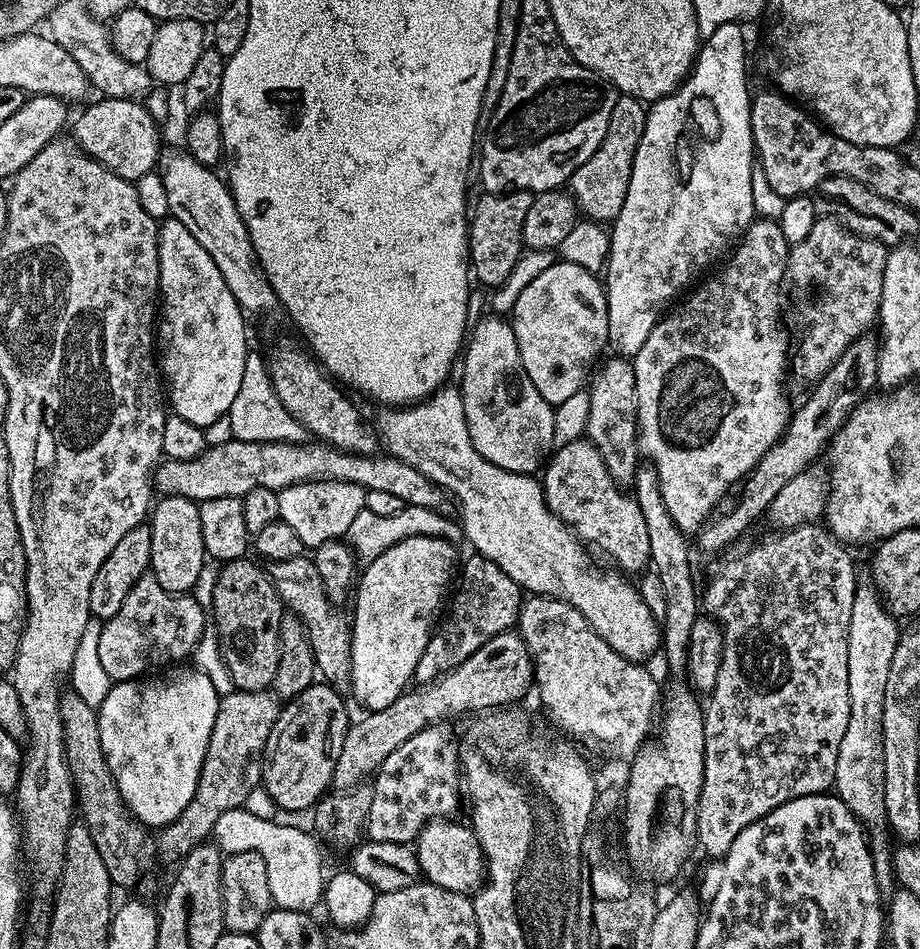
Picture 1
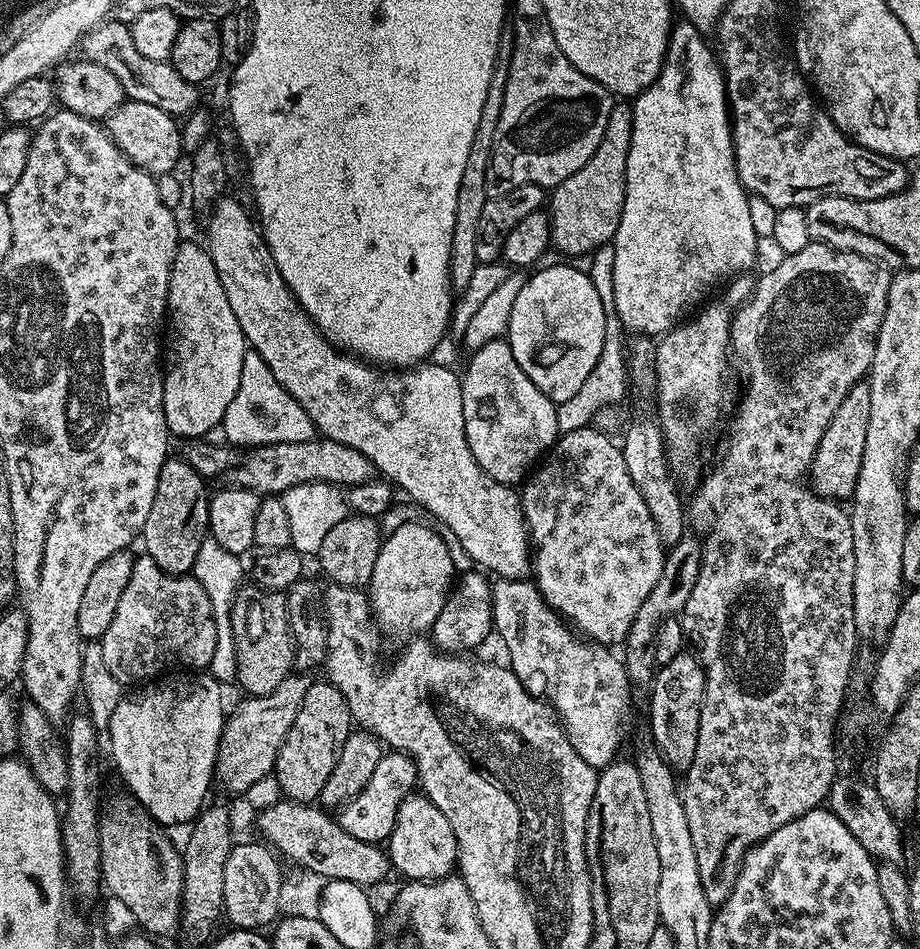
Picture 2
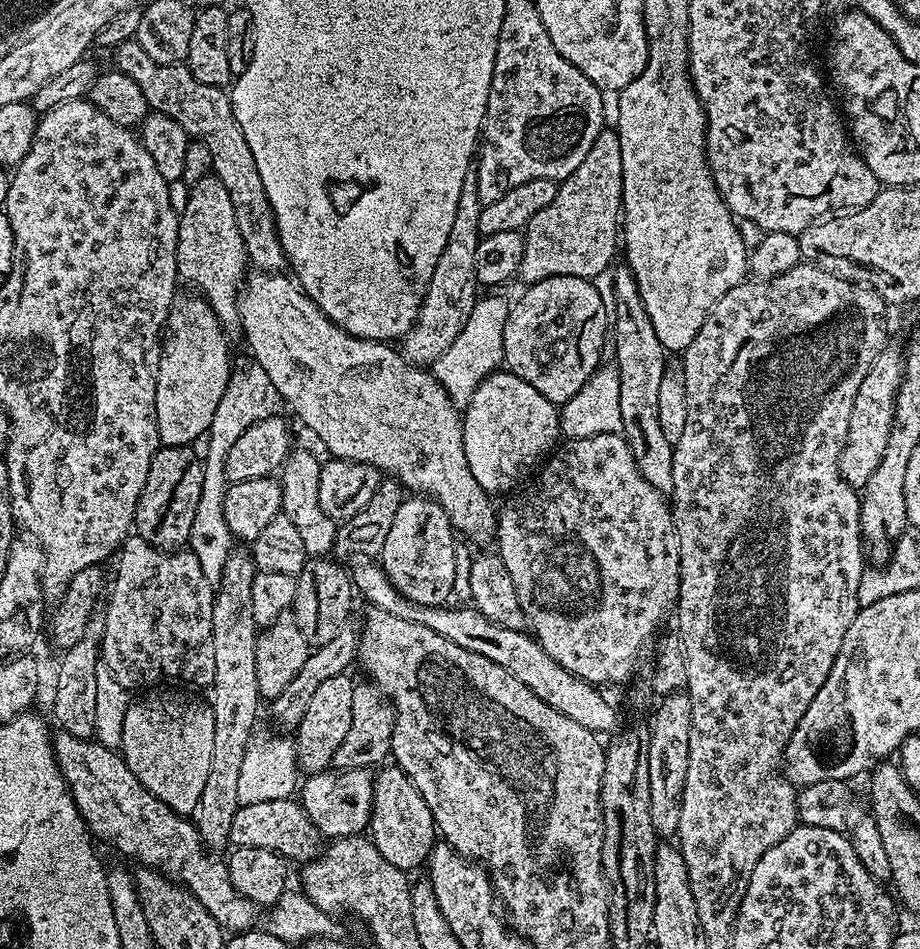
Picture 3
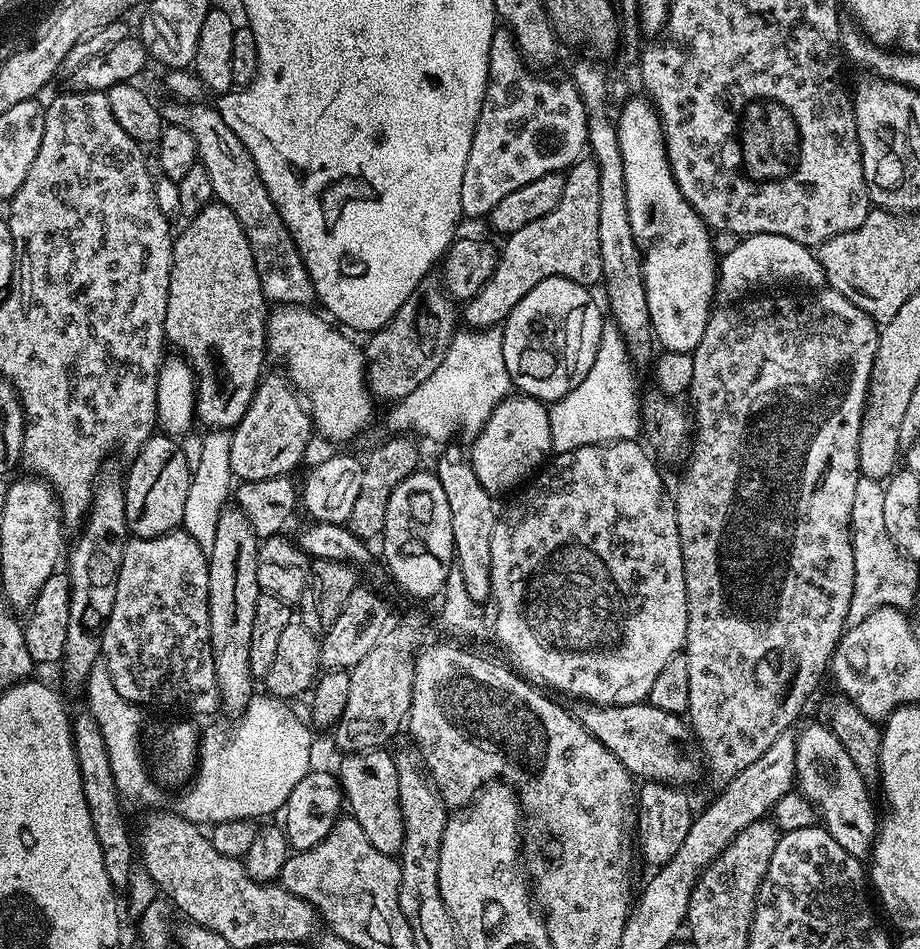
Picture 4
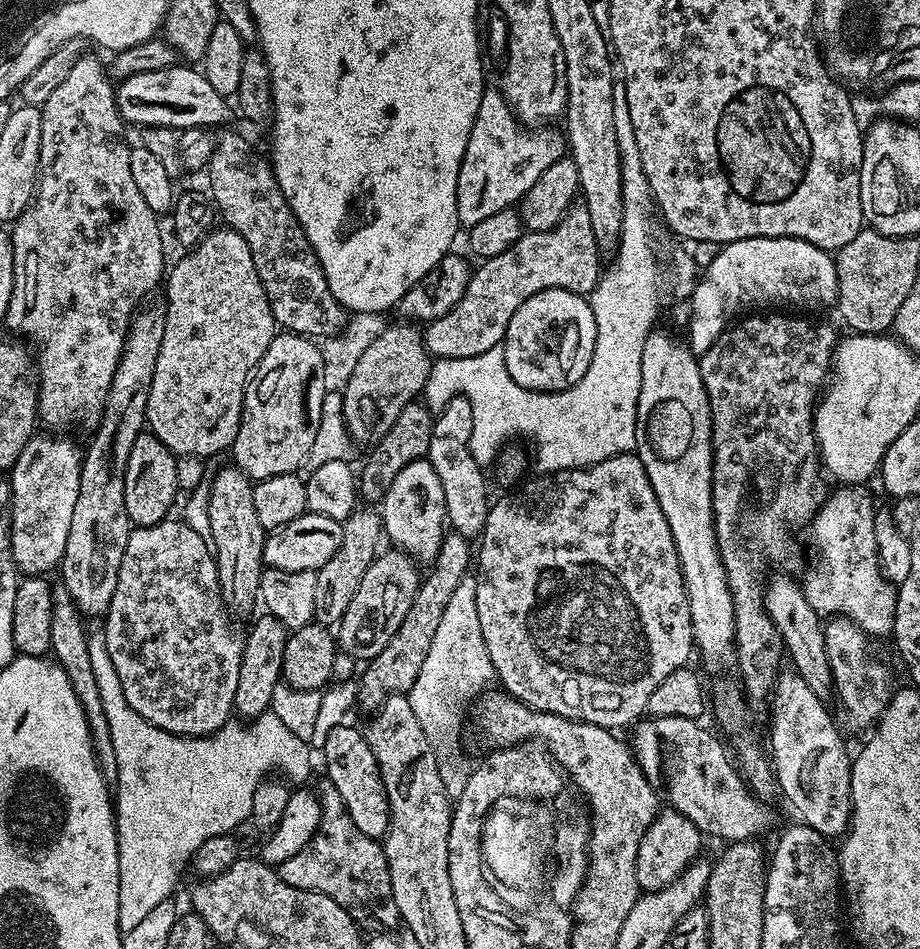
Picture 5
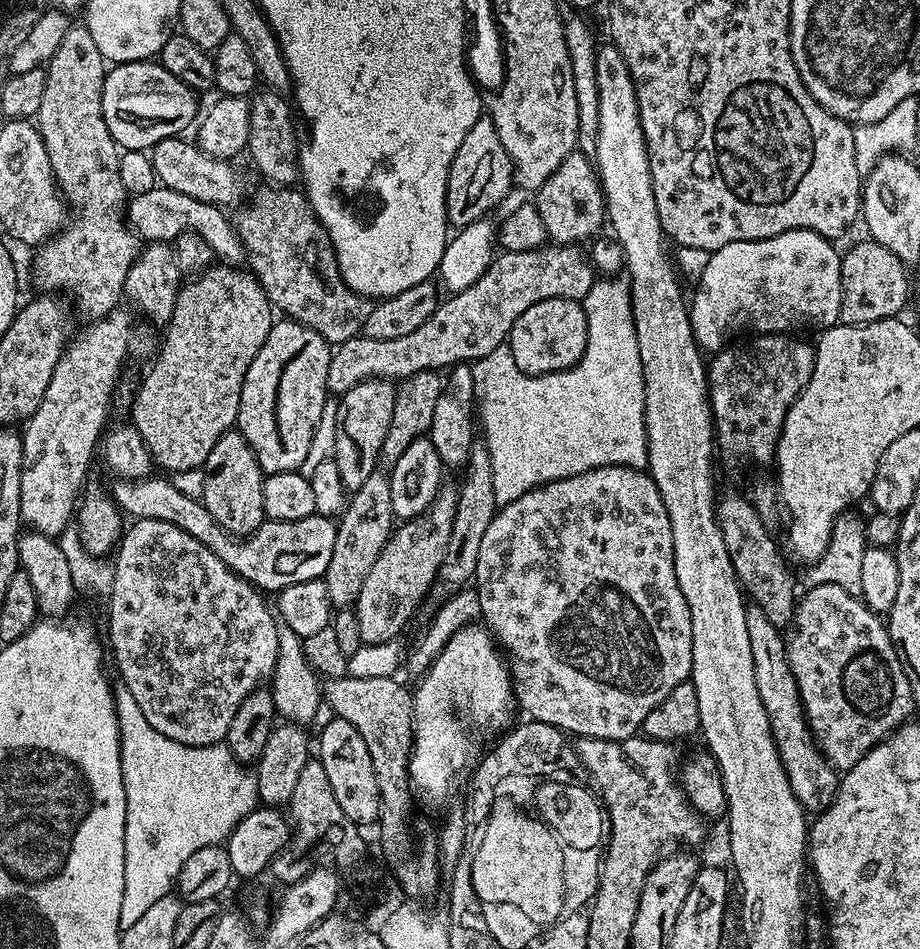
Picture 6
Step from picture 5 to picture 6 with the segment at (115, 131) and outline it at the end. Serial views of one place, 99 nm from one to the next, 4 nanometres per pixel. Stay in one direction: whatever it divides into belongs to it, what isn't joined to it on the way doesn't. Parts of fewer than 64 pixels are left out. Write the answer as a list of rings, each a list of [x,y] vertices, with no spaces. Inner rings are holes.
[[[79,26],[79,27],[80,28],[70,29],[69,32],[66,33],[65,36],[61,38],[60,45],[57,46],[56,53],[54,53],[52,56],[52,61],[50,61],[49,64],[47,61],[46,71],[48,73],[48,77],[46,78],[46,90],[42,94],[42,106],[36,112],[35,117],[34,117],[35,123],[38,125],[38,127],[40,129],[40,137],[42,138],[42,142],[46,146],[46,154],[50,158],[50,166],[52,167],[52,173],[54,174],[54,178],[56,179],[56,186],[57,186],[57,188],[60,189],[60,195],[66,201],[67,207],[69,209],[71,209],[71,211],[72,211],[72,208],[74,211],[76,211],[76,217],[74,217],[73,220],[71,217],[71,219],[69,219],[67,221],[67,223],[65,223],[63,228],[59,229],[59,231],[57,231],[55,233],[55,235],[53,235],[51,238],[45,240],[43,244],[39,245],[39,247],[37,247],[35,249],[36,257],[34,257],[32,260],[32,272],[34,275],[36,275],[37,282],[40,283],[42,287],[44,287],[41,289],[43,289],[43,291],[45,293],[64,294],[64,293],[60,293],[60,292],[69,292],[69,294],[72,295],[73,301],[71,300],[71,303],[74,305],[74,308],[75,308],[74,303],[76,303],[77,310],[80,311],[82,315],[89,316],[87,318],[89,321],[95,322],[95,321],[98,321],[101,318],[103,318],[103,316],[107,316],[109,312],[117,311],[119,304],[116,304],[116,303],[118,303],[119,300],[122,300],[122,297],[124,296],[124,283],[126,282],[126,274],[130,274],[130,266],[134,263],[134,261],[136,261],[136,256],[140,252],[142,244],[141,244],[141,241],[138,239],[136,233],[133,232],[132,229],[129,228],[126,223],[126,193],[124,191],[124,187],[122,186],[122,174],[118,174],[118,162],[120,161],[121,149],[118,147],[118,145],[116,143],[116,139],[114,139],[114,137],[112,137],[112,135],[110,134],[110,126],[106,126],[106,118],[102,114],[102,86],[104,85],[104,78],[106,75],[106,61],[105,61],[104,55],[102,55],[102,53],[98,50],[98,46],[94,42],[94,38],[90,38],[90,34],[88,33],[87,27],[84,27],[84,26]]]

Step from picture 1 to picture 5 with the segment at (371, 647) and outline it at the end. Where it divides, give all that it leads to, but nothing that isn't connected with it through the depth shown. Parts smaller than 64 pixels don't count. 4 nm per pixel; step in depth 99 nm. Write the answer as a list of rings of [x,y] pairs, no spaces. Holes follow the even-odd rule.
[[[426,458],[415,460],[394,478],[393,485],[380,502],[380,513],[383,533],[387,539],[389,537],[395,543],[393,545],[397,549],[407,552],[413,559],[420,562],[423,560],[431,562],[436,559],[441,542],[446,535],[447,516],[442,482]]]

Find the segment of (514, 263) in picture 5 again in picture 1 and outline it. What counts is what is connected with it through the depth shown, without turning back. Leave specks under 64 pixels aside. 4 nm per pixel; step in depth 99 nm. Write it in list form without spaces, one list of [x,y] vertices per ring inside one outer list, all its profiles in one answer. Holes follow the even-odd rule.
[[[617,95],[614,111],[610,113],[610,126],[606,126],[600,148],[594,150],[582,166],[578,166],[570,181],[576,207],[589,221],[612,222],[622,210],[622,202],[626,202],[626,190],[630,186],[630,174],[634,170],[634,154],[638,150],[638,142],[642,142],[647,117],[648,108],[636,97]]]

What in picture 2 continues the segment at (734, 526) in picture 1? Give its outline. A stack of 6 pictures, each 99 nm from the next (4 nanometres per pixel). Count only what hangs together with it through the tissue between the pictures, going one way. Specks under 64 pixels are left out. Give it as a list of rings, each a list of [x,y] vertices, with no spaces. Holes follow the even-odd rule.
[[[685,538],[665,555],[662,578],[658,578],[654,590],[650,590],[646,602],[642,602],[642,606],[628,631],[628,639],[622,648],[624,668],[628,671],[628,679],[632,681],[633,685],[651,685],[658,671],[656,628],[666,618],[683,613],[686,598],[690,598],[690,594],[694,590],[694,582],[698,580],[701,551],[702,544],[699,539]]]

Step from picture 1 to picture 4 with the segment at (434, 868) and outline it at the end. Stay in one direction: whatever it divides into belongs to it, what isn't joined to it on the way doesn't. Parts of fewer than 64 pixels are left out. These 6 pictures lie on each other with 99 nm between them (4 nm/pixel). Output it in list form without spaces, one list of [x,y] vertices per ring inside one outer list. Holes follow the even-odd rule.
[[[388,750],[350,752],[343,757],[338,779],[353,820],[362,826],[370,846],[382,854],[395,857],[404,844],[404,819],[398,798],[398,774],[393,753]]]

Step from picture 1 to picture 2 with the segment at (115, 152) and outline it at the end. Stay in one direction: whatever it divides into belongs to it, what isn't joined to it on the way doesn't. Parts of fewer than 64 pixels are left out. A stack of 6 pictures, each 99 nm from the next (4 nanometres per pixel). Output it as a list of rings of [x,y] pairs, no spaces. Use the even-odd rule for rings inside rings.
[[[125,99],[118,110],[108,115],[106,121],[108,136],[142,170],[157,178],[177,171],[176,163],[182,157],[180,147],[180,124],[177,117],[166,110],[158,110],[158,106],[150,106],[146,102]]]

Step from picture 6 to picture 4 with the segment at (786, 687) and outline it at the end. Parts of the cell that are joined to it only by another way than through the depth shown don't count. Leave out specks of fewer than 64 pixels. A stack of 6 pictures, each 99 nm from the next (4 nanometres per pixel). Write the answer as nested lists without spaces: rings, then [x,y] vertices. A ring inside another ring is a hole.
[[[827,723],[808,724],[796,736],[796,784],[818,813],[819,823],[846,850],[846,854],[864,858],[871,853],[878,831],[878,812],[872,809],[869,781],[858,774],[858,766],[838,742]]]

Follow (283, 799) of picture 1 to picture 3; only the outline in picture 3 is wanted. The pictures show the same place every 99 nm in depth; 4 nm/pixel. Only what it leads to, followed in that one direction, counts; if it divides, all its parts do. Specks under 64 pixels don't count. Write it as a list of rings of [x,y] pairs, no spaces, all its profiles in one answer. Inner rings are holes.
[[[351,675],[326,678],[318,691],[310,697],[310,706],[306,706],[306,714],[302,714],[302,722],[294,729],[296,746],[295,767],[304,774],[323,772],[332,768],[332,759],[342,746],[342,738],[350,731],[350,709],[354,706],[354,690],[356,684]]]

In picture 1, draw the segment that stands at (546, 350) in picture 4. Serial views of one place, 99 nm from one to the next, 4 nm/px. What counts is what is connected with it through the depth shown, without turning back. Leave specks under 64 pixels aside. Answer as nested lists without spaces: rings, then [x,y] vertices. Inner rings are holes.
[[[557,262],[542,270],[542,274],[518,294],[510,323],[526,374],[542,398],[557,406],[589,383],[590,373],[601,359],[600,351],[609,347],[605,285],[597,273],[582,266]]]

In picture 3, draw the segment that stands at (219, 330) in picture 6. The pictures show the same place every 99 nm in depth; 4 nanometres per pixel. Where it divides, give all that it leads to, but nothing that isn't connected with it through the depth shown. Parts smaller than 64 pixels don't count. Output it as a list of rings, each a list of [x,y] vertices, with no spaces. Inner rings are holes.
[[[214,174],[198,178],[198,182],[189,187],[186,210],[182,210],[178,215],[177,277],[183,283],[185,280],[186,283],[193,284],[196,287],[193,289],[202,293],[221,324],[235,325],[240,318],[238,301],[249,263],[242,234],[238,234],[238,218],[234,218],[230,193]]]

